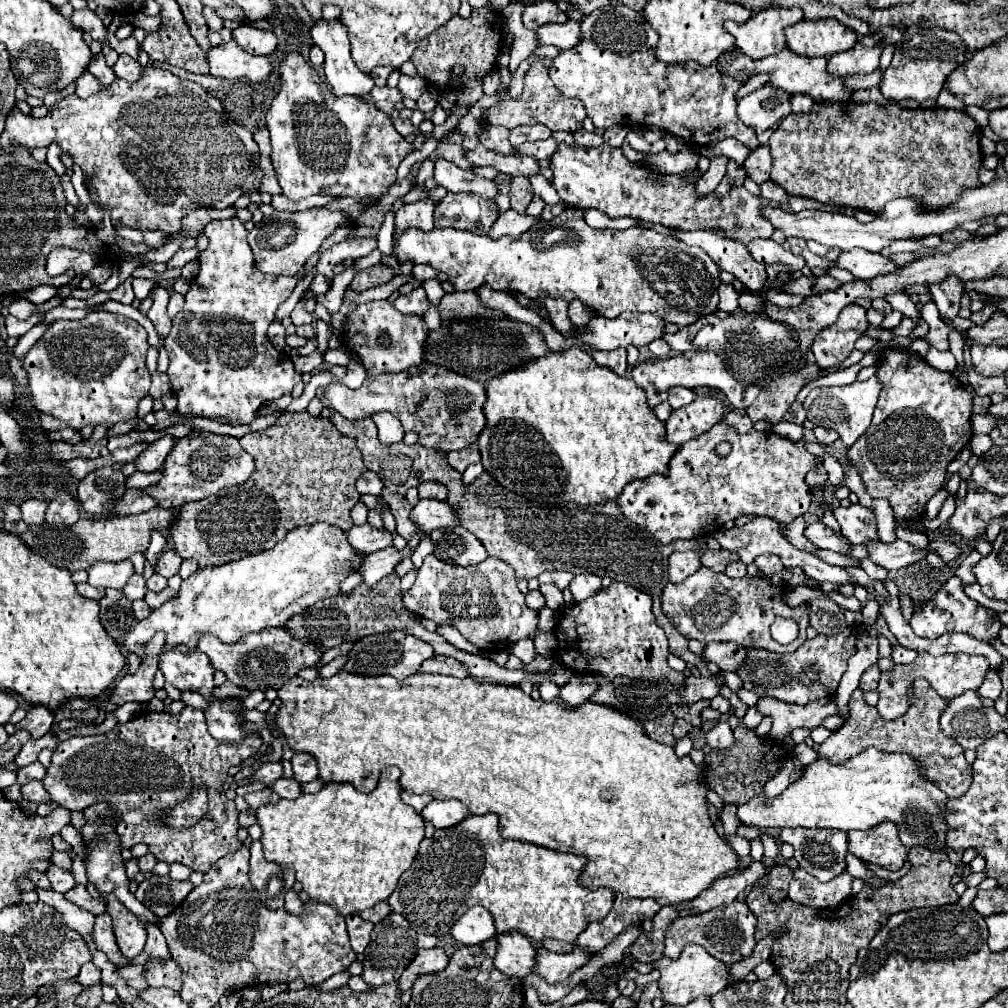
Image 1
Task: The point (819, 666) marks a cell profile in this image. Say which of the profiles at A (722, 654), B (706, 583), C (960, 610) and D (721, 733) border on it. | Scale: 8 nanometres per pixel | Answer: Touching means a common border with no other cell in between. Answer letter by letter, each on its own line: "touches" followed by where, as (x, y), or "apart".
A: touches (743, 659)
B: touches (775, 651)
C: apart
D: apart

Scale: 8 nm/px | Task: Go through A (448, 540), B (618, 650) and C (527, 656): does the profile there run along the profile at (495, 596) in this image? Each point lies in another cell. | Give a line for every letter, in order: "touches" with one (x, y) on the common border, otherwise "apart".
A: touches (456, 564)
B: touches (557, 642)
C: touches (521, 639)

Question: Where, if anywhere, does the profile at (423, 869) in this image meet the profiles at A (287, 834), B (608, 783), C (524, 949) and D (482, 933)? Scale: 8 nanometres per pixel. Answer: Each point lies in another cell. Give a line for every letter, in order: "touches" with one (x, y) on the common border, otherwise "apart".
A: touches (406, 870)
B: touches (546, 847)
C: touches (519, 933)
D: touches (482, 907)

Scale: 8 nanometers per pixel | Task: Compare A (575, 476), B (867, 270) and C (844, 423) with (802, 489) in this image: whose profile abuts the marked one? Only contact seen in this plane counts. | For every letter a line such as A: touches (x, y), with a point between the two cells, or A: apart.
A: touches (649, 475)
B: apart
C: apart

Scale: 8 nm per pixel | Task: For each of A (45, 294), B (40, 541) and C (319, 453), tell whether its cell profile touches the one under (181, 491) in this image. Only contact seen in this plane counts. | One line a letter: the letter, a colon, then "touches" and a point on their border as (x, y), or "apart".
A: apart
B: touches (167, 508)
C: touches (230, 486)

